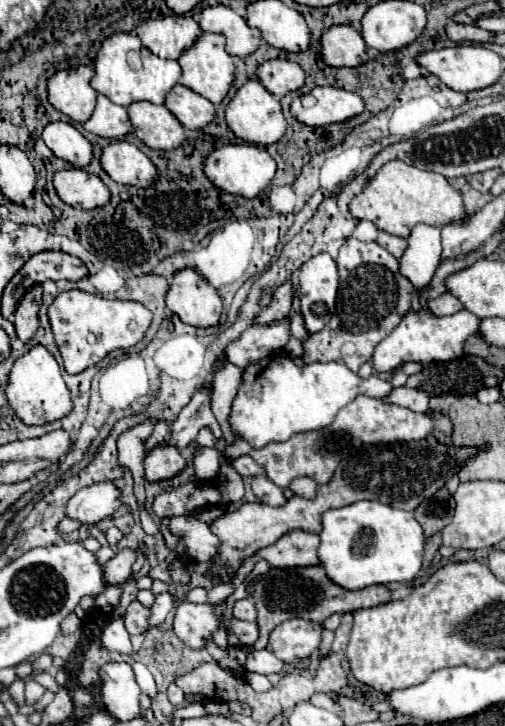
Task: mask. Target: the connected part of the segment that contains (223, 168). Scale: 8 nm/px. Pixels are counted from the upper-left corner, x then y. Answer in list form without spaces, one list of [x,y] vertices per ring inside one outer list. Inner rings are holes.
[[[248,143],[224,145],[206,157],[204,169],[206,169],[206,177],[210,177],[210,181],[214,181],[214,185],[218,185],[218,189],[232,193],[232,195],[246,197],[246,199],[256,199],[262,195],[262,191],[274,179],[276,161],[272,155],[268,155],[264,149],[258,149],[256,145],[248,145]]]

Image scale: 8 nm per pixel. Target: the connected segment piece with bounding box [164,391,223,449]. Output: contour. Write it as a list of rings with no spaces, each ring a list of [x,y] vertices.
[[[196,391],[190,403],[180,411],[178,419],[170,425],[170,433],[164,439],[164,445],[184,449],[194,443],[202,427],[212,427],[216,439],[223,437],[220,425],[210,411],[210,395],[206,391]]]

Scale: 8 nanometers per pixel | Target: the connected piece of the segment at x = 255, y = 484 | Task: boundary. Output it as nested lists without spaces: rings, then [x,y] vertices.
[[[260,475],[260,477],[252,477],[252,491],[254,495],[272,507],[282,507],[286,503],[286,497],[282,495],[282,489],[278,489],[268,477]]]

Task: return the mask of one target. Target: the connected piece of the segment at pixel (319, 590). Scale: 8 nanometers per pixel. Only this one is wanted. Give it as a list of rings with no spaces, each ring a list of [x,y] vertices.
[[[314,565],[314,567],[300,567],[300,569],[272,569],[256,583],[252,599],[258,609],[256,623],[260,633],[254,643],[254,649],[264,649],[270,629],[274,629],[274,625],[286,619],[300,617],[300,619],[322,623],[332,613],[354,613],[364,607],[378,607],[382,603],[388,603],[392,601],[392,595],[386,585],[372,585],[370,589],[360,589],[360,591],[342,589],[340,585],[332,583],[326,577],[326,571],[322,565]]]

